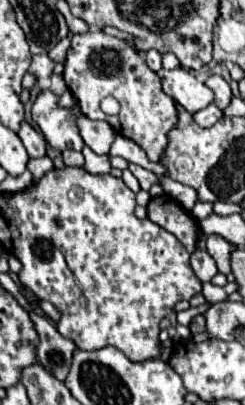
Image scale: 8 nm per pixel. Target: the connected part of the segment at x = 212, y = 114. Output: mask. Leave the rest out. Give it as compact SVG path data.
M211 103L209 107L205 107L205 109L201 109L201 111L197 111L197 113L193 115L193 119L195 119L201 127L213 127L221 117L223 117L223 111L217 109L215 103Z

